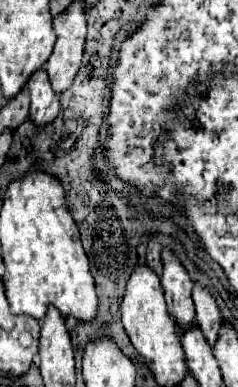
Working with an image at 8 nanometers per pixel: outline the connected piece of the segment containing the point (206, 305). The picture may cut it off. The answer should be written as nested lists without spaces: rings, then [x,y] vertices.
[[[194,284],[192,300],[194,300],[194,306],[196,306],[196,322],[198,322],[198,328],[202,330],[206,342],[210,346],[214,346],[216,340],[218,340],[218,332],[222,328],[220,310],[218,310],[212,294],[206,288],[202,288],[200,284]]]

